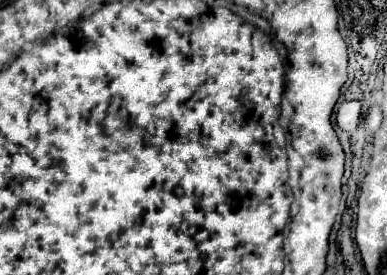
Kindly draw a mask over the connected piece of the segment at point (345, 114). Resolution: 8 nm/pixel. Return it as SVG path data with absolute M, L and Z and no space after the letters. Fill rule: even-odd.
M351 100L351 102L343 102L337 110L337 126L345 132L353 132L361 120L361 102Z

